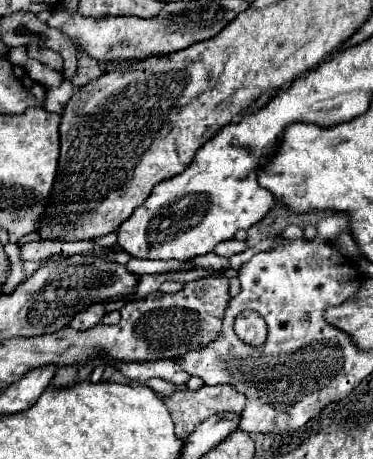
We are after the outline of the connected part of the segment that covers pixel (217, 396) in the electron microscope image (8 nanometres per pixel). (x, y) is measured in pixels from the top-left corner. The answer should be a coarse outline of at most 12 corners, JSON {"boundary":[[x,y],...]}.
{"boundary":[[203,385],[163,397],[177,437],[215,413],[241,413],[245,395]]}

